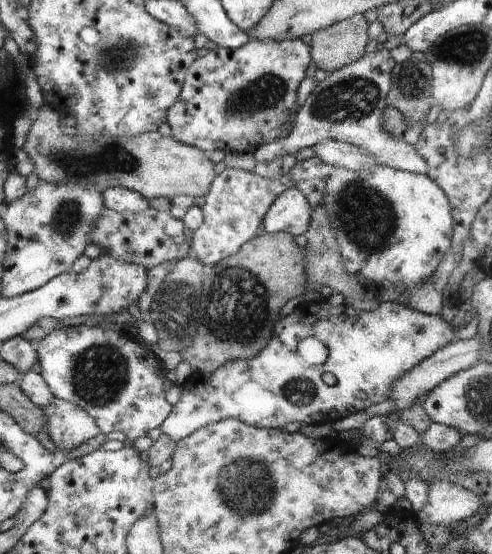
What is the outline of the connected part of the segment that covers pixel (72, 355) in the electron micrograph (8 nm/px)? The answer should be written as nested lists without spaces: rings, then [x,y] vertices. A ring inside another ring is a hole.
[[[61,326],[40,340],[38,351],[39,364],[42,368],[40,374],[54,396],[83,408],[93,417],[95,424],[104,435],[120,430],[133,442],[139,436],[147,436],[149,430],[160,428],[161,423],[172,411],[172,405],[167,402],[163,391],[163,376],[167,370],[154,353],[150,343],[141,342],[136,338],[131,340],[120,331],[111,329],[105,331],[99,326]]]

